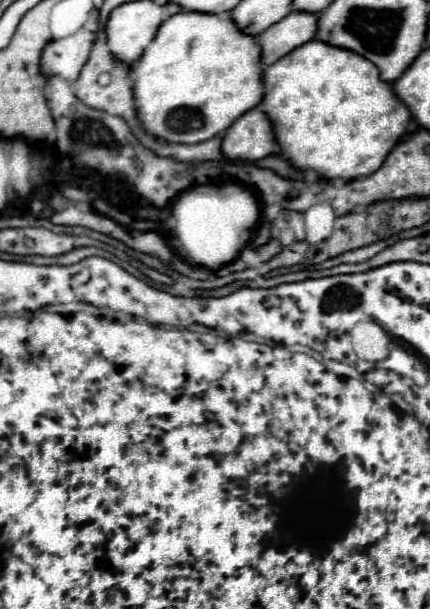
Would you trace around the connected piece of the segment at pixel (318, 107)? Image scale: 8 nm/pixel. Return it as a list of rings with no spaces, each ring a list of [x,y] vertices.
[[[318,39],[300,45],[264,69],[264,99],[258,109],[270,117],[280,153],[298,169],[312,169],[326,179],[340,177],[346,181],[378,171],[394,145],[406,135],[412,121],[410,109],[396,97],[392,85],[380,79],[378,67],[372,61],[350,53],[350,49],[338,49]]]

